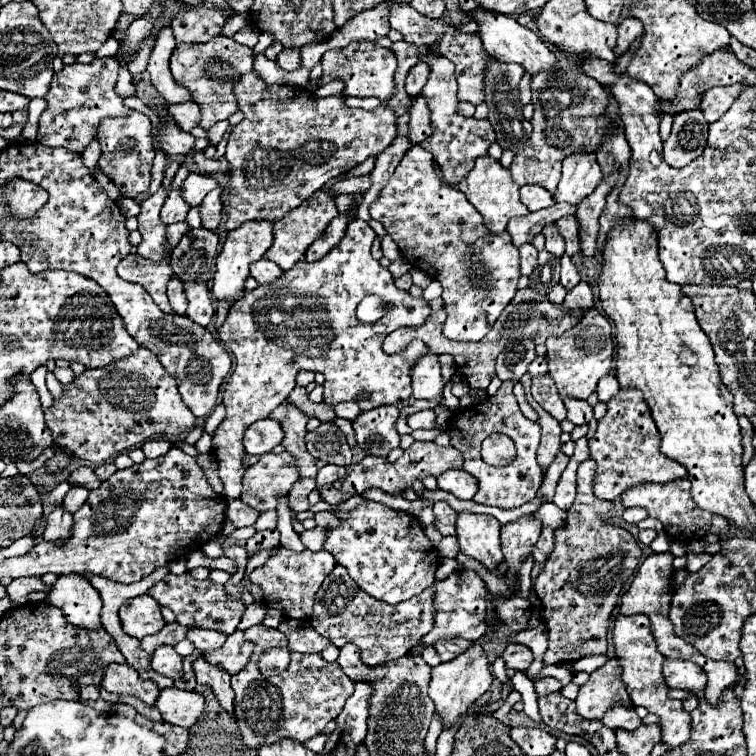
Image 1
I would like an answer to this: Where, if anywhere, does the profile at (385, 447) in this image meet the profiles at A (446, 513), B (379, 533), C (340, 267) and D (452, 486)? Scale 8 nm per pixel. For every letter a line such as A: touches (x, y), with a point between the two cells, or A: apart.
A: apart
B: apart
C: touches (382, 405)
D: apart

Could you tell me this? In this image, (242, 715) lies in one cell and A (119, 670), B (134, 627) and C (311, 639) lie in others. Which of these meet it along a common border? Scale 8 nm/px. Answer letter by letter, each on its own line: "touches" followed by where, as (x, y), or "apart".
A: apart
B: apart
C: touches (304, 652)

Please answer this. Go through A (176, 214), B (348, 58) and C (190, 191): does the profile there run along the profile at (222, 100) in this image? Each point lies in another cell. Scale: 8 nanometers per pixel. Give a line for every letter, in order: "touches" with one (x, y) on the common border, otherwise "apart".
A: apart
B: apart
C: apart

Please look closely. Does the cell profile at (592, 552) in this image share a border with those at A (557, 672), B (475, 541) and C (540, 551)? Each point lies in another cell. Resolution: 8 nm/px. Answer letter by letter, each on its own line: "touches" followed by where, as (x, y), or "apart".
A: touches (553, 664)
B: apart
C: touches (546, 558)

